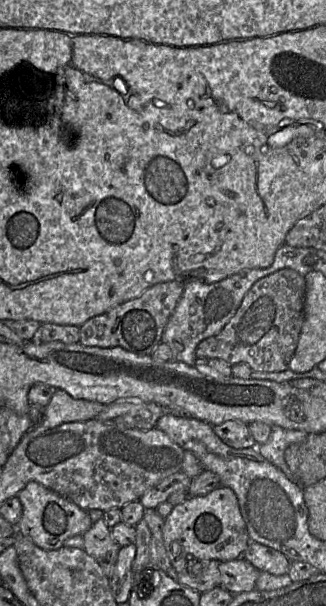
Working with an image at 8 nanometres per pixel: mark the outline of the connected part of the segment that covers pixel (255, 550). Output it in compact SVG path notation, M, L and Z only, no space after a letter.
M250 541L243 557L260 572L268 572L273 575L288 574L291 561L280 551Z

